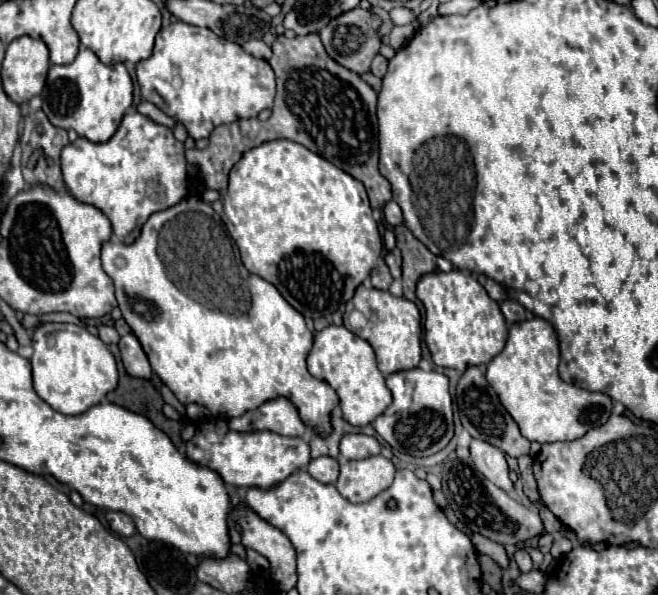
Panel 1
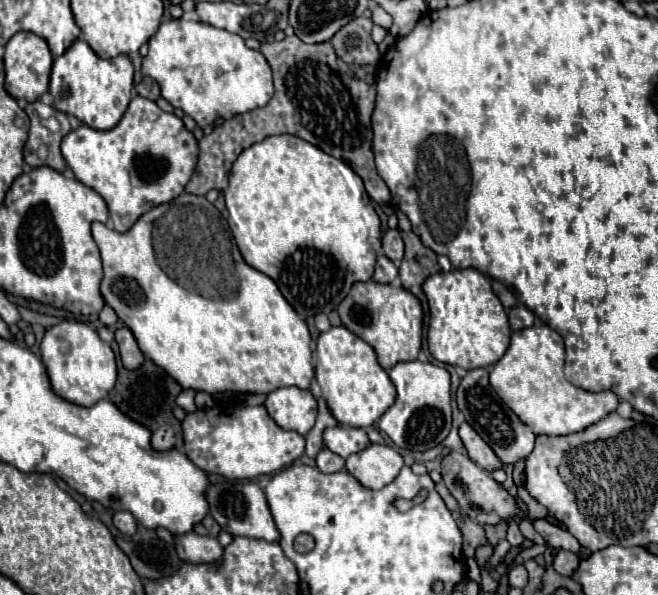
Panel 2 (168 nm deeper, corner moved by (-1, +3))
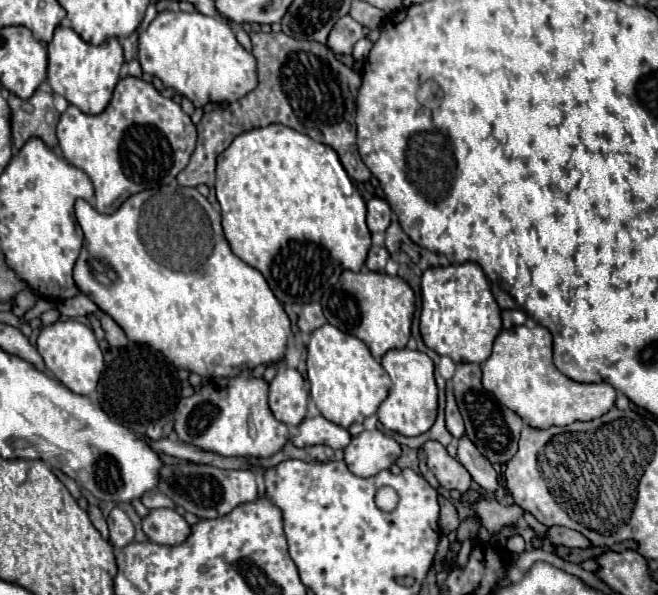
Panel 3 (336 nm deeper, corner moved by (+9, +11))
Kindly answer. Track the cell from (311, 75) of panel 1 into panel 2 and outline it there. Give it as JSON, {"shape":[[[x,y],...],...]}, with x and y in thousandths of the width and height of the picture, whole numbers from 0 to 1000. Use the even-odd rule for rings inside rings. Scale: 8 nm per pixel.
{"shape":[[[435,61],[426,71],[398,74],[395,87],[416,121],[416,165],[401,182],[340,202],[301,239],[304,259],[295,296],[283,309],[283,323],[313,329],[313,323],[322,316],[340,319],[347,309],[350,279],[371,249],[401,235],[404,229],[450,225],[538,282],[538,289],[550,296],[556,323],[568,339],[599,343],[590,313],[571,289],[565,259],[562,195],[568,185],[571,148],[547,134],[523,101],[517,114],[517,97],[508,91],[502,71],[459,74],[453,61]]]}

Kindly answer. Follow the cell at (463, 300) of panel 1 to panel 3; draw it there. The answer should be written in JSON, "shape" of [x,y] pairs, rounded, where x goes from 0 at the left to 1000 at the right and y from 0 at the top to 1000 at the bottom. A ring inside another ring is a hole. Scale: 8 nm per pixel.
{"shape":[[[720,440],[705,444],[684,444],[678,450],[650,450],[641,461],[641,528],[638,528],[638,558],[641,571],[650,585],[663,588],[669,598],[684,598],[690,608],[723,608],[733,612],[745,592],[751,568],[763,555],[760,538],[760,518],[745,491],[742,471],[733,457],[733,450]]]}

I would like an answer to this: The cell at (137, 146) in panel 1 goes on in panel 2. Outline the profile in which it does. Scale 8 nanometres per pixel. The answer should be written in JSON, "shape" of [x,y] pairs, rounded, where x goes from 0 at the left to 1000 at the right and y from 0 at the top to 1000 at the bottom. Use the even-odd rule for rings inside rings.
{"shape":[[[204,161],[173,215],[143,218],[125,208],[119,218],[109,218],[94,235],[94,262],[112,296],[158,333],[173,387],[191,390],[219,356],[280,323],[298,279],[301,239],[271,195],[243,185],[231,168]]]}

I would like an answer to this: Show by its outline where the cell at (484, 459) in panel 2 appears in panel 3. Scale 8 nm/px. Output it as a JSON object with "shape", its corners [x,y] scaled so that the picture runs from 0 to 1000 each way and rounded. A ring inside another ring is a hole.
{"shape":[[[684,649],[678,652],[678,719],[681,719],[681,726],[687,726],[690,736],[705,733],[702,699],[696,692],[696,682],[693,682],[693,672],[690,672],[690,662],[687,662]]]}

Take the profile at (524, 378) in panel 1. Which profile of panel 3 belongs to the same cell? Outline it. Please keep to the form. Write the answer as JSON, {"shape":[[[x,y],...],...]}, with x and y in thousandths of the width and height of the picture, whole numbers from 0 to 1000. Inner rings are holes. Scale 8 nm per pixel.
{"shape":[[[784,548],[763,555],[733,618],[733,645],[766,682],[778,686],[809,719],[863,716],[875,706],[912,703],[933,682],[936,655],[924,642],[881,645],[857,632],[839,608],[839,565],[833,551]]]}

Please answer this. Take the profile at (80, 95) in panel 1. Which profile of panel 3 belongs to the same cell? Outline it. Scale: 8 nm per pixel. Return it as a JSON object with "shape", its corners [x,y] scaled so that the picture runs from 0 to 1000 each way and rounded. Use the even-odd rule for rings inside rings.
{"shape":[[[88,44],[79,71],[73,74],[73,138],[79,155],[97,161],[128,192],[152,192],[164,178],[170,151],[182,131],[185,108],[188,87],[179,64],[164,64],[158,74],[140,77],[128,71],[109,47]]]}

